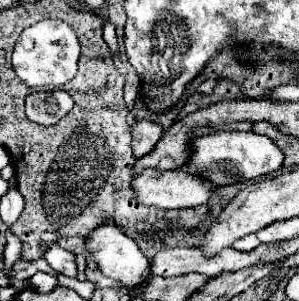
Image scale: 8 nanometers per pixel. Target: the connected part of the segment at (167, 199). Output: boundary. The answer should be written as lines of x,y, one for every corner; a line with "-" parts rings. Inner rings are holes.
144,168
132,178
136,198
144,206
156,208
194,208
206,204
214,186
184,170
156,170

